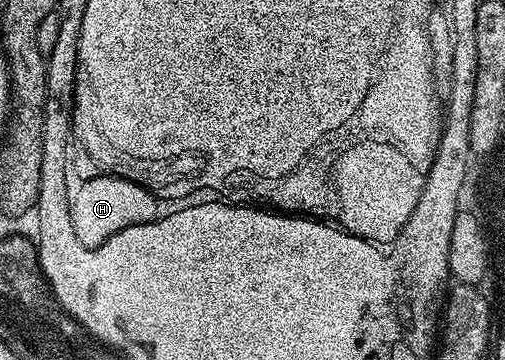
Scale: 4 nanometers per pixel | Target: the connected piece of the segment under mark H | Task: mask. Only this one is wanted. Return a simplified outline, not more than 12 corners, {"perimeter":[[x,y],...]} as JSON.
{"perimeter":[[121,176],[68,189],[84,248],[157,219],[158,197]]}

